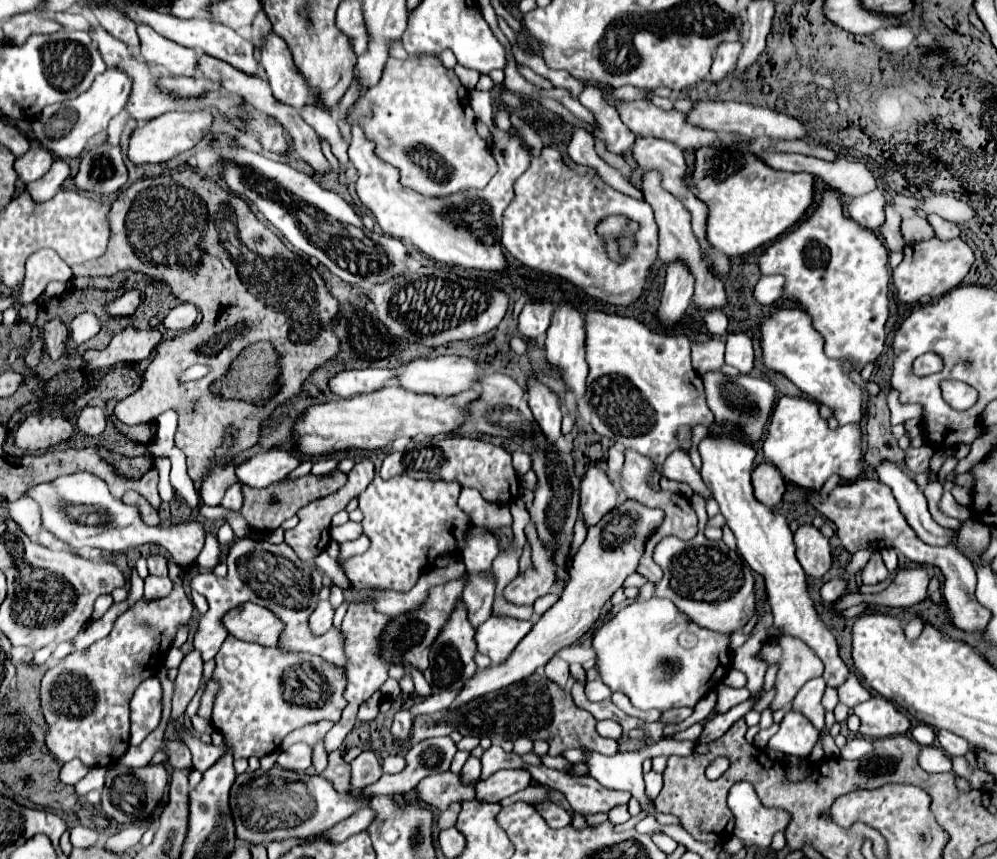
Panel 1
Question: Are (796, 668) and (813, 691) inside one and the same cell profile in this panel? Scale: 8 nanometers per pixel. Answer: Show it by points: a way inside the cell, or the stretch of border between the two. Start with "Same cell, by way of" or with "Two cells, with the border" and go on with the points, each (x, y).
Two cells, with the border (790, 710), (792, 702), (796, 694), (802, 689), (802, 686), (805, 686), (808, 680), (812, 678), (822, 677)

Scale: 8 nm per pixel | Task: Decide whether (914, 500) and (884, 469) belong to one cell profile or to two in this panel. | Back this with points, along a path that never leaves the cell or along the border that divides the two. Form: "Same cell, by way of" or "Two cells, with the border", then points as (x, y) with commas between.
Same cell, by way of (900, 487)

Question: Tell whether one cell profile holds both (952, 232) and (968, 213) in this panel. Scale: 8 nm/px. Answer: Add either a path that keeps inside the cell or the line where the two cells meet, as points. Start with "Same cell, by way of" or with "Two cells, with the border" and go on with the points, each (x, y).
Two cells, with the border (924, 214), (937, 214), (938, 216), (944, 218), (944, 220), (953, 222), (954, 224), (957, 224), (962, 227)

